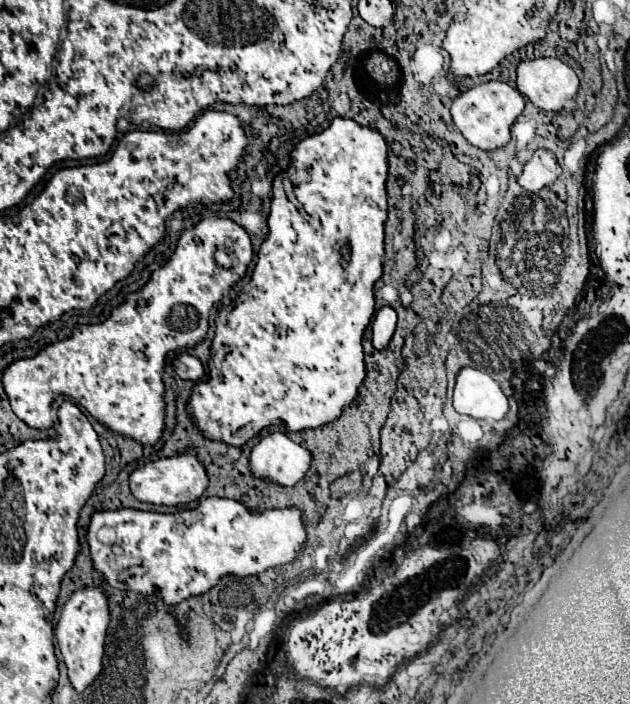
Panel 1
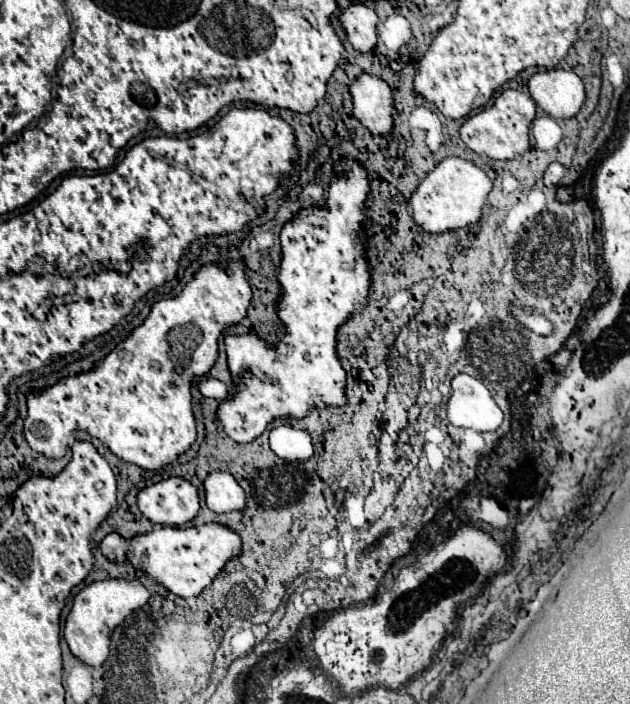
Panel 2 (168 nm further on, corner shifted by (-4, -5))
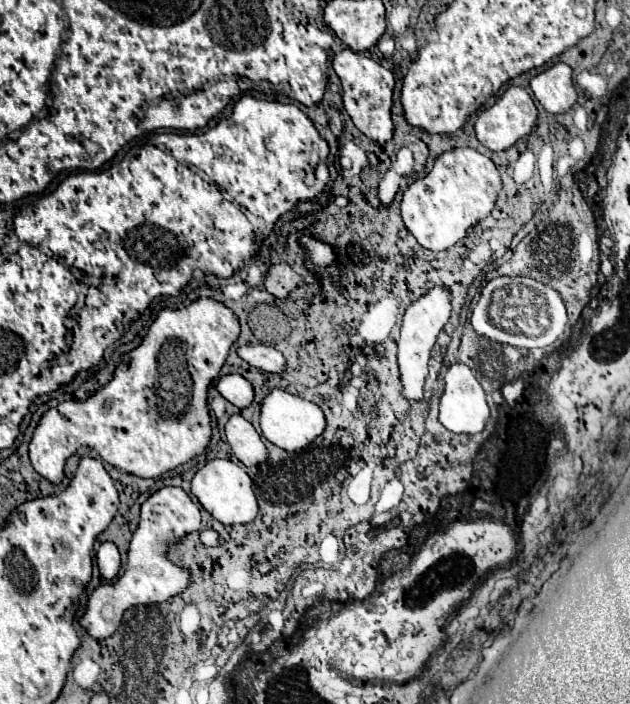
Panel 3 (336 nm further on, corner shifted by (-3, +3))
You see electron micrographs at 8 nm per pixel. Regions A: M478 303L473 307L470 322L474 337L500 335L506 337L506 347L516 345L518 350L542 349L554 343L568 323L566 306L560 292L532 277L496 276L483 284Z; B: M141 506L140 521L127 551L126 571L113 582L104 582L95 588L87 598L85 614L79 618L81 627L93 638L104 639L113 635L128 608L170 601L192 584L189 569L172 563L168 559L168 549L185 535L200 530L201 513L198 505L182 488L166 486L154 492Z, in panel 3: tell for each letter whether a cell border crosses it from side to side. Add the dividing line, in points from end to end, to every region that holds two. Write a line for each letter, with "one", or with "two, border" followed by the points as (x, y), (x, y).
A: one
B: one

